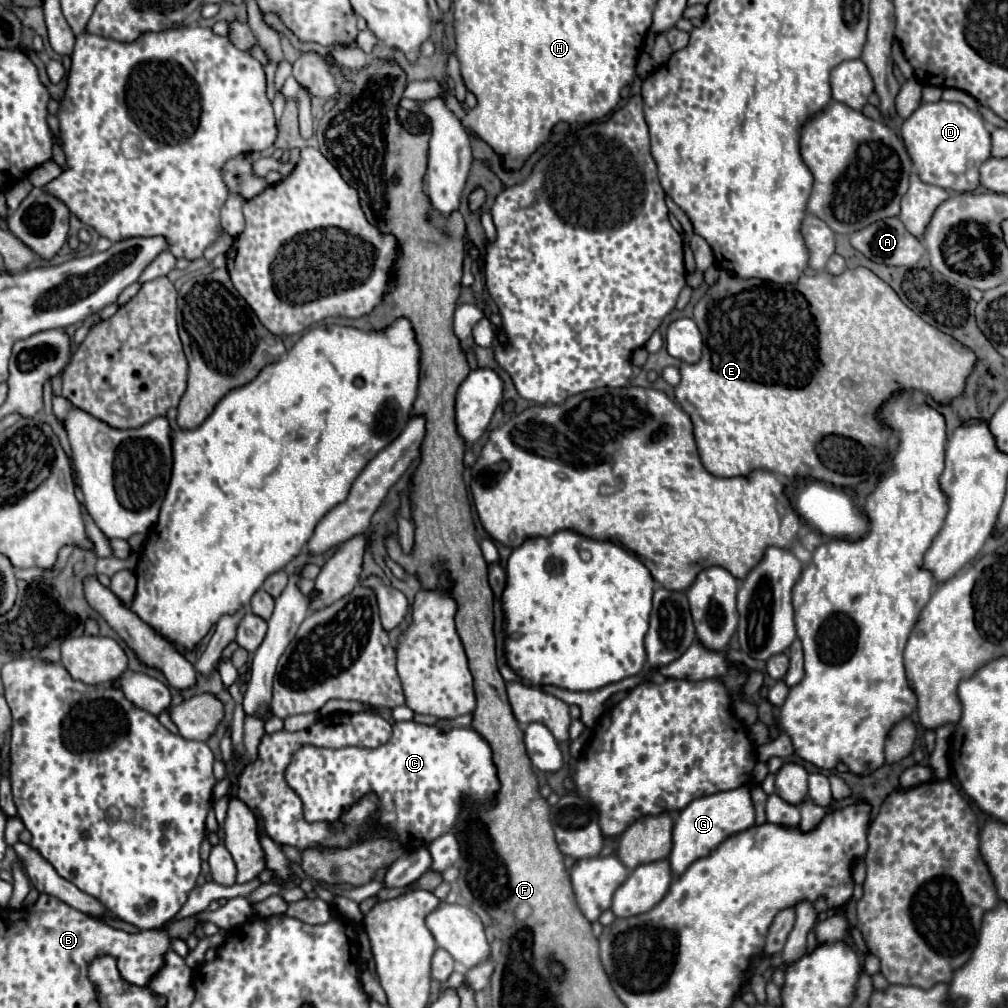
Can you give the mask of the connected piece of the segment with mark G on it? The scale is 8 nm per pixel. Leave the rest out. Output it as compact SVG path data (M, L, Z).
M742 785L738 789L720 791L708 797L700 797L692 801L688 807L684 807L676 815L674 823L674 845L670 853L670 865L676 875L684 873L690 863L694 863L700 857L706 857L716 845L720 845L726 837L732 833L740 833L754 825L754 803L750 799L750 787Z

